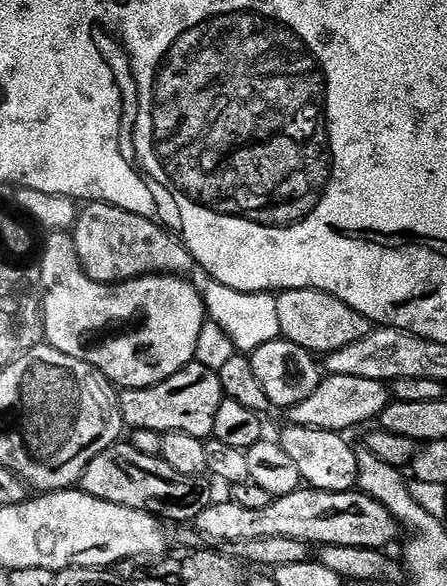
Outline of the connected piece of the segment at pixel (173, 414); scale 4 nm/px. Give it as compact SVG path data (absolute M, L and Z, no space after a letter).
M192 361L188 367L182 367L173 377L161 381L152 387L129 387L119 391L119 404L123 414L124 424L131 431L149 429L159 431L163 436L169 433L189 433L189 437L197 437L206 440L213 436L213 420L217 417L217 409L224 399L222 383L219 380L219 372L205 365Z

